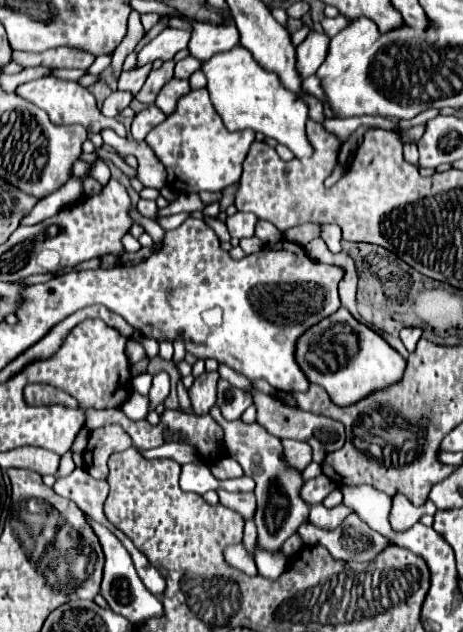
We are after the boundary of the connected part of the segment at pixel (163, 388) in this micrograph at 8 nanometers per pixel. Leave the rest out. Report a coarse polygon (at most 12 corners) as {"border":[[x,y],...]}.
{"border":[[169,373],[153,377],[149,391],[151,409],[169,395]]}

